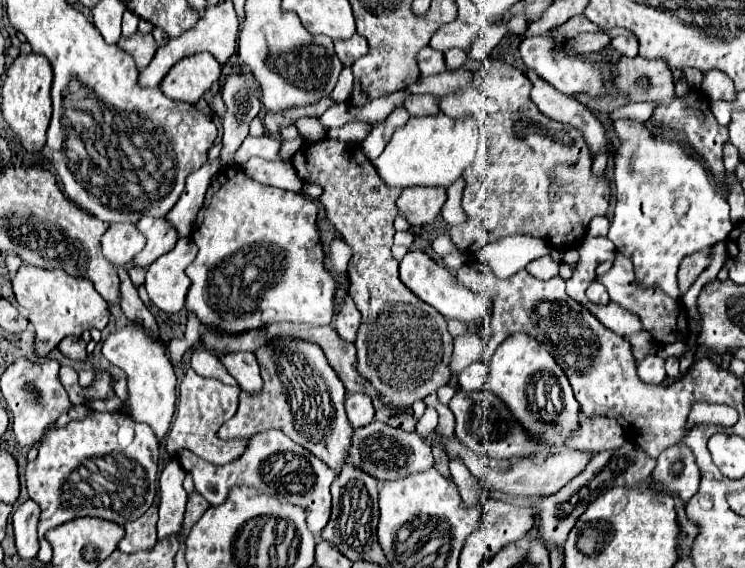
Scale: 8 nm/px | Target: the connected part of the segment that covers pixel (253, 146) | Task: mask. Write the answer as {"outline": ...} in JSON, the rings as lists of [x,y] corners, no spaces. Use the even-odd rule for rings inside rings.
{"outline":[[[261,135],[261,137],[247,137],[243,141],[243,145],[237,149],[237,163],[245,163],[249,157],[257,155],[257,157],[263,157],[267,161],[283,161],[287,165],[291,165],[291,159],[281,159],[281,141],[269,137],[269,135]]]}

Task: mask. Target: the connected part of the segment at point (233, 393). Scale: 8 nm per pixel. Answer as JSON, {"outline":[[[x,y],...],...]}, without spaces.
{"outline":[[[191,367],[185,371],[185,377],[179,385],[179,401],[177,401],[177,413],[171,423],[169,435],[167,435],[167,453],[175,455],[179,449],[191,449],[199,457],[215,463],[225,465],[227,461],[233,461],[239,457],[247,445],[247,439],[243,441],[219,441],[217,431],[219,427],[231,419],[237,411],[239,403],[239,385],[223,385],[217,379],[201,377]]]}

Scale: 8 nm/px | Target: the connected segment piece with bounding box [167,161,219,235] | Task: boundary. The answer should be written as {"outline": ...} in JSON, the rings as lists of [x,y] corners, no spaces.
{"outline":[[[219,161],[205,163],[201,169],[193,171],[187,177],[185,189],[183,189],[183,193],[181,193],[175,209],[171,209],[171,213],[167,213],[167,219],[175,225],[175,229],[179,231],[179,235],[191,233],[193,221],[197,217],[197,211],[203,205],[203,197],[205,197],[205,191],[209,187],[211,173],[215,173],[215,165],[219,165]]]}

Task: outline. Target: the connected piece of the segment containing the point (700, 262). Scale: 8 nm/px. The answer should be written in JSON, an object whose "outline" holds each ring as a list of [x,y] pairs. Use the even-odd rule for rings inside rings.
{"outline":[[[703,249],[703,253],[695,253],[695,255],[683,259],[683,265],[679,267],[679,275],[677,275],[681,297],[689,291],[689,287],[695,283],[699,273],[707,267],[707,263],[709,263],[707,255],[709,255],[709,249]]]}

